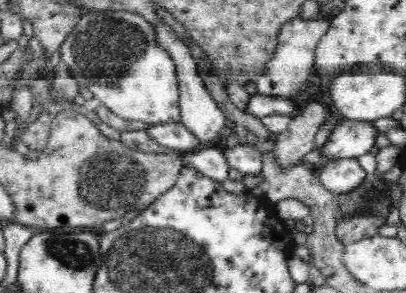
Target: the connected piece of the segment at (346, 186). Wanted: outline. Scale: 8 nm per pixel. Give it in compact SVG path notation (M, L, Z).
M354 158L330 161L316 170L324 188L340 196L352 192L367 178L367 172Z

